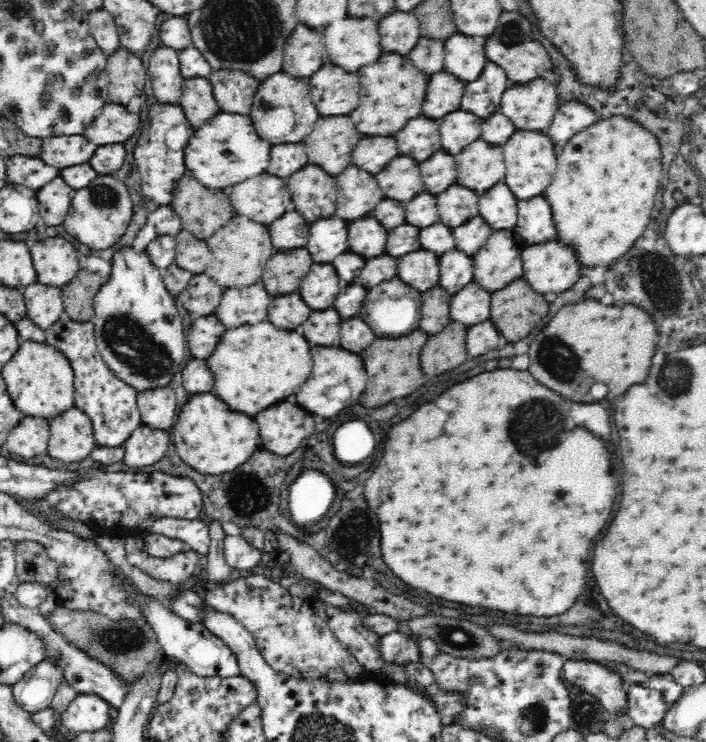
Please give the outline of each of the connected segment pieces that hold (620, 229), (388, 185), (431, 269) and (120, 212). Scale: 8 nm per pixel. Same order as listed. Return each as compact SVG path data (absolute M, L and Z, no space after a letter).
M622 115L601 119L558 148L552 182L543 197L552 207L558 242L572 248L582 266L610 266L624 256L650 222L654 200L660 188L662 153L656 137L644 125Z
M396 156L386 170L376 174L380 190L386 198L394 200L412 200L418 192L424 190L422 174L418 170L418 162L408 156Z
M416 250L398 258L396 278L423 293L439 284L438 256L430 250Z
M98 174L88 186L75 189L63 225L65 231L92 250L114 246L126 232L133 213L133 200L127 186L111 175Z

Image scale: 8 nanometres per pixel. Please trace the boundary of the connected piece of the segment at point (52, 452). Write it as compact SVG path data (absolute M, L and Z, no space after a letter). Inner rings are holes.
M70 408L48 422L48 454L52 458L62 462L78 462L97 448L92 422L82 410Z

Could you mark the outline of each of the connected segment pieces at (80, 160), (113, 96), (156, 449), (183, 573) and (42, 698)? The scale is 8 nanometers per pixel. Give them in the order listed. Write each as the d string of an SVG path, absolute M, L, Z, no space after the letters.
M82 135L46 137L42 139L40 158L58 170L89 162L96 144L88 142Z
M121 47L107 58L110 102L126 106L134 96L140 96L146 84L142 55L135 55Z
M142 425L124 442L123 461L128 466L150 466L166 454L169 446L170 438L164 430Z
M132 534L125 539L129 564L138 567L156 580L182 583L199 571L199 558L195 551L180 552L169 558L155 558L142 549L141 536Z
M44 659L34 665L21 681L11 686L14 699L26 712L44 710L55 698L62 678L62 667L50 659Z

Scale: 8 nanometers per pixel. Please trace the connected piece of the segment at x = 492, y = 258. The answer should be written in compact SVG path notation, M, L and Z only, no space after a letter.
M512 229L493 231L474 258L473 280L491 293L523 278L522 246Z

